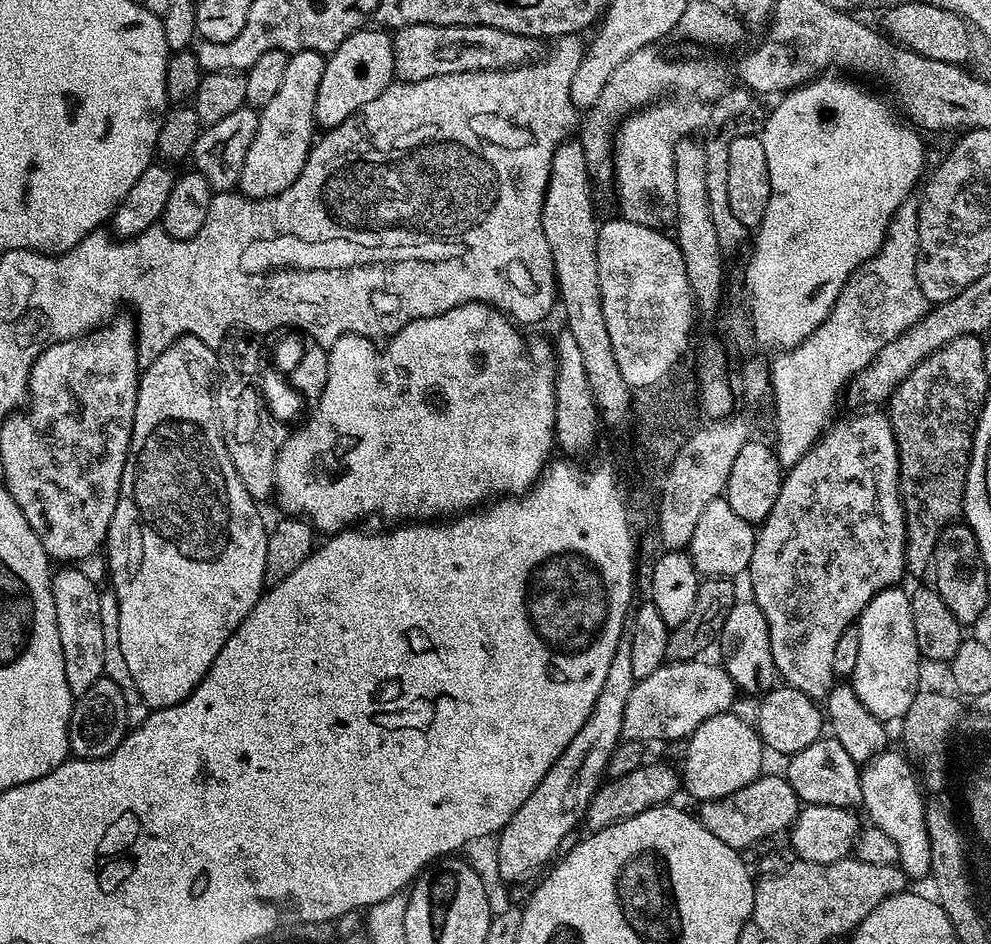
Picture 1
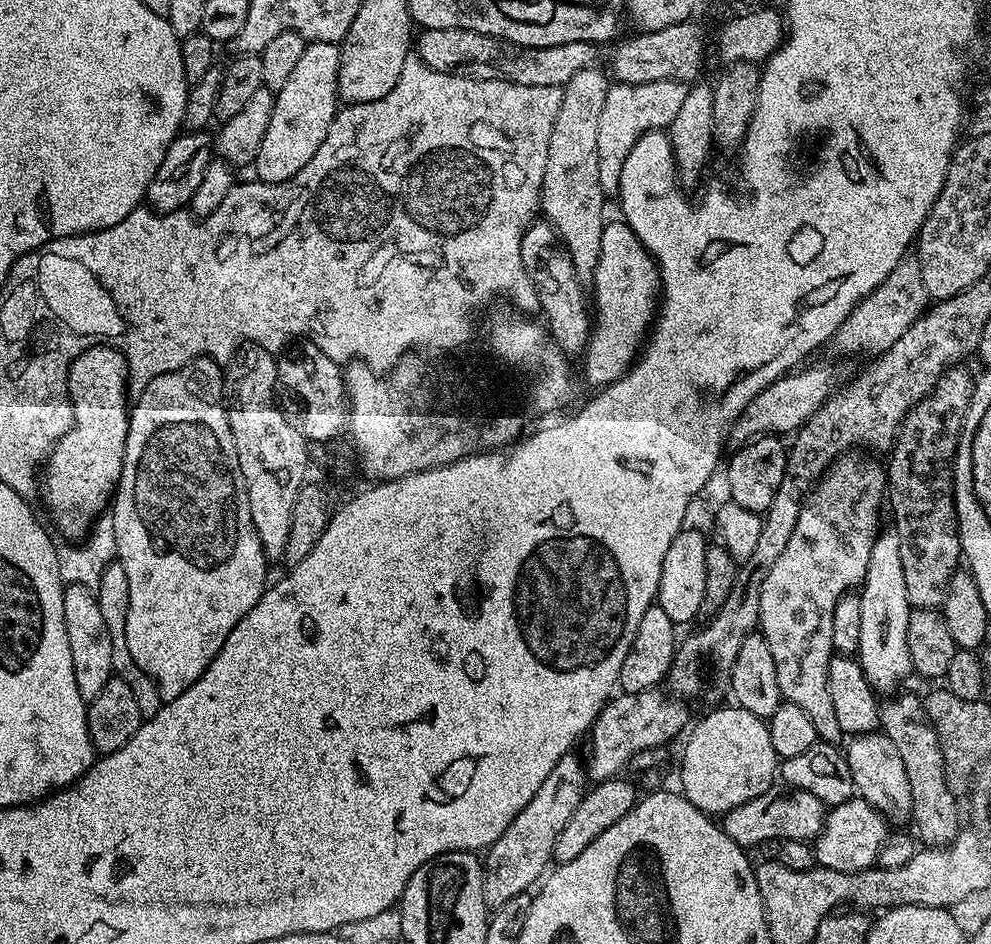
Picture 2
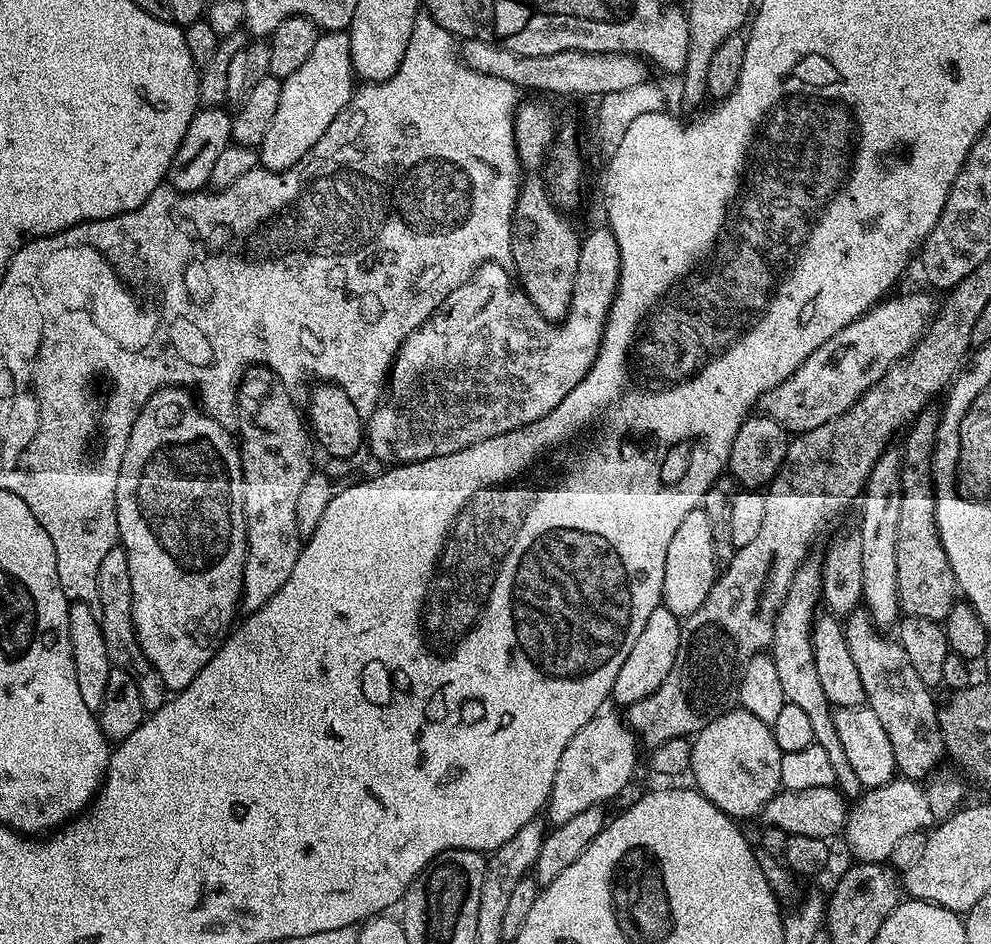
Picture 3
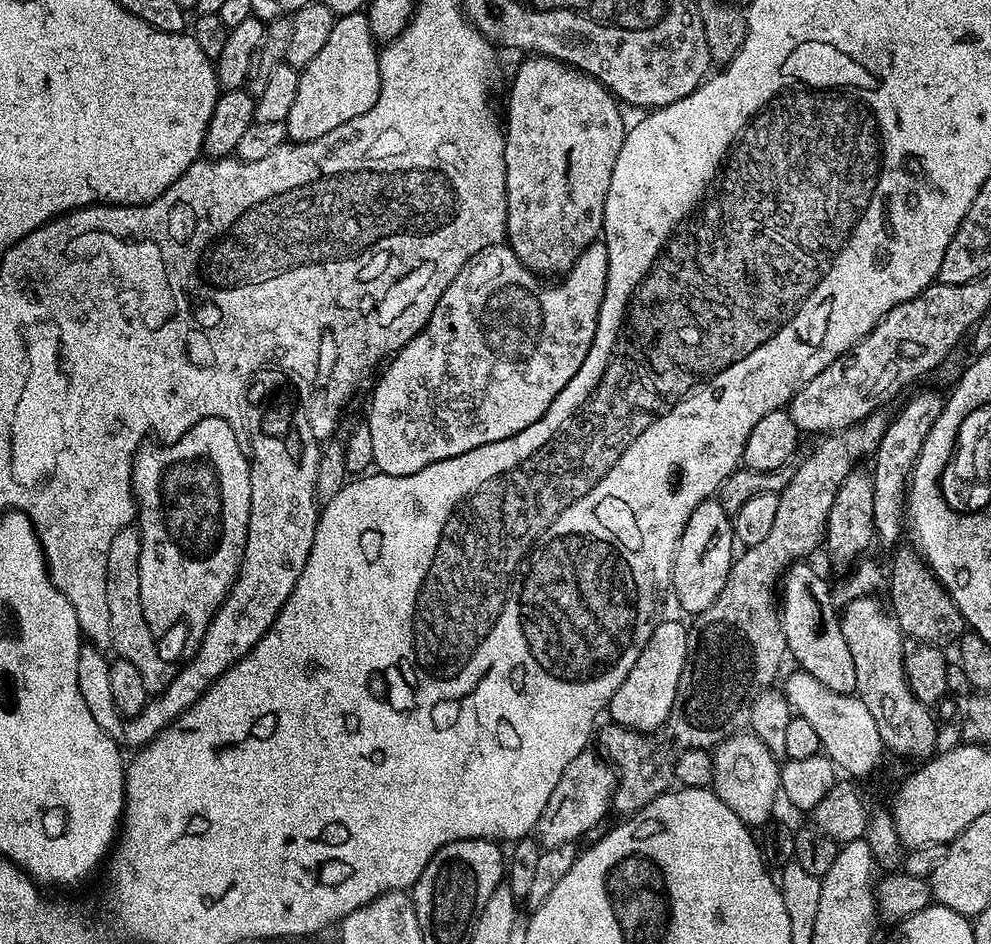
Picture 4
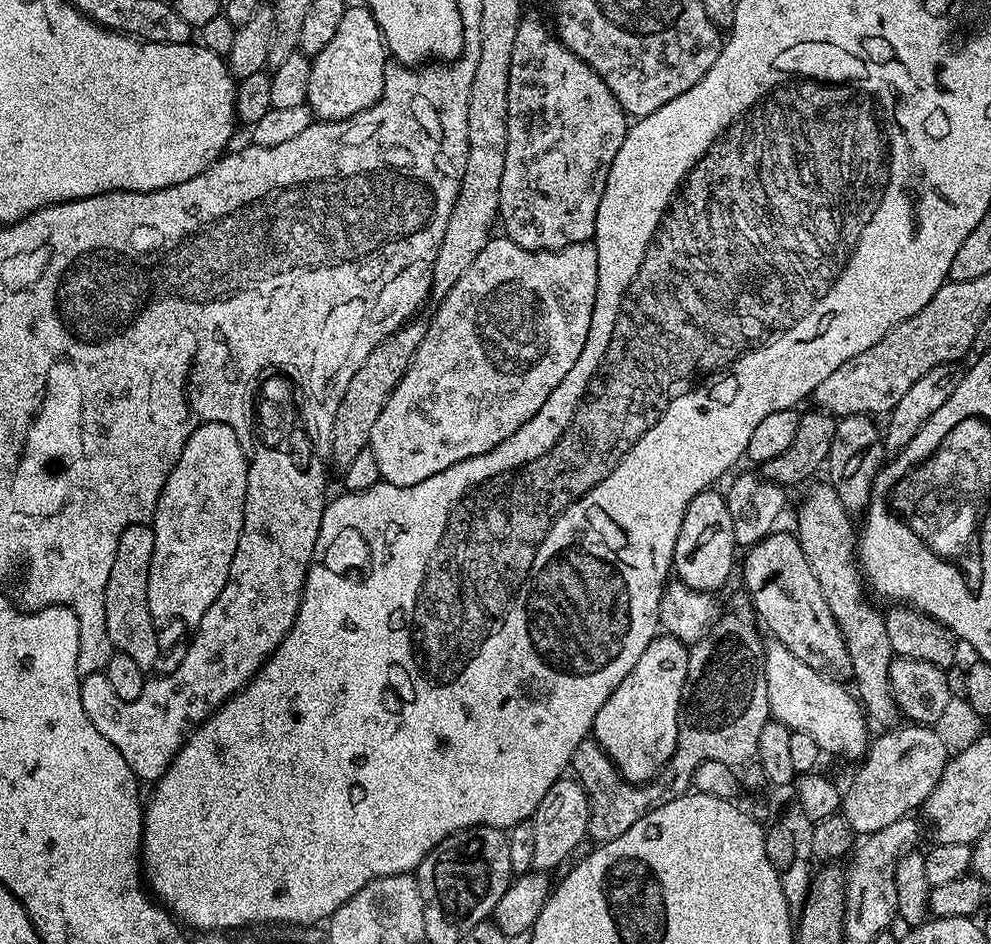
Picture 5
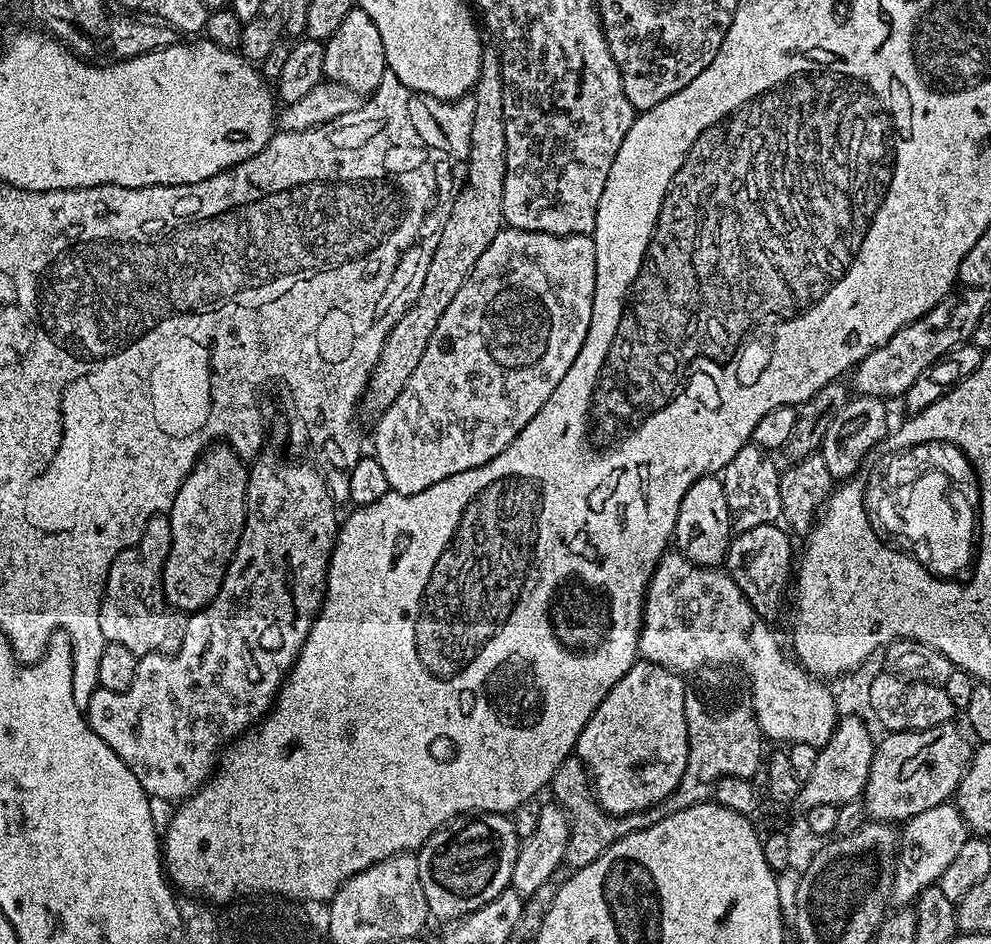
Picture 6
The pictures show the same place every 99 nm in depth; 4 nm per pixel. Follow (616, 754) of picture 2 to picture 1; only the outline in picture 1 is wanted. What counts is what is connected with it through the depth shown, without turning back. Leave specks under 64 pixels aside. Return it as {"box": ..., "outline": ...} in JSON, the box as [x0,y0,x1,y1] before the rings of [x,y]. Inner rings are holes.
{"box":[621,658,738,740],"outline":[[[704,658],[694,660],[678,660],[666,662],[650,678],[637,680],[630,690],[630,698],[626,698],[626,714],[622,718],[621,737],[625,740],[680,740],[688,738],[700,723],[714,718],[720,713],[727,713],[733,706],[732,695],[737,695],[738,689],[732,683],[727,672],[719,663],[707,664]]]}

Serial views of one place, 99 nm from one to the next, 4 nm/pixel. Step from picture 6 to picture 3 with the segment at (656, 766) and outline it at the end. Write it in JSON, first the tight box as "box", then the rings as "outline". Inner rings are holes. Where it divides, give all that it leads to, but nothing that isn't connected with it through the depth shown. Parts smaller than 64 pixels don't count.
{"box":[611,606,681,706],"outline":[[[663,606],[656,608],[650,618],[646,618],[646,626],[642,626],[642,634],[638,634],[638,642],[630,650],[626,662],[622,662],[618,670],[618,678],[614,678],[611,699],[617,700],[621,706],[627,706],[636,702],[642,702],[648,696],[652,696],[666,682],[666,674],[674,666],[674,658],[678,658],[678,646],[680,645],[681,617]]]}

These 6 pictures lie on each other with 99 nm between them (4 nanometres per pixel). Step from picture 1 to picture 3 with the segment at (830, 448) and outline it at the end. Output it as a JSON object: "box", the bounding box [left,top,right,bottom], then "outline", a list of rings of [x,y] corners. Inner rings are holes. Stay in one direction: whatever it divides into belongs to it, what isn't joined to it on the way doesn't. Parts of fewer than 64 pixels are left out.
{"box":[770,563,866,798],"outline":[[[805,563],[792,580],[792,588],[776,616],[770,657],[778,670],[778,679],[782,681],[785,701],[805,712],[813,726],[816,744],[826,750],[830,762],[834,765],[835,787],[839,788],[845,797],[860,798],[864,796],[866,789],[862,782],[858,782],[858,774],[854,774],[850,758],[846,758],[846,746],[842,746],[842,738],[838,738],[838,730],[834,726],[834,706],[822,690],[822,682],[818,679],[818,666],[814,664],[812,634],[818,619],[816,607],[819,609],[822,604],[822,568],[819,563],[812,563]]]}

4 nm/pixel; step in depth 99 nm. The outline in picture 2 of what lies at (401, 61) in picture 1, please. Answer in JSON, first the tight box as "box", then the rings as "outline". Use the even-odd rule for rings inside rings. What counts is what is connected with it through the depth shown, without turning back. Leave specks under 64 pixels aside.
{"box":[418,28,597,88],"outline":[[[425,28],[418,36],[418,55],[433,72],[448,72],[452,76],[469,76],[471,80],[501,80],[518,86],[554,86],[563,88],[578,70],[586,70],[597,63],[597,45],[586,42],[566,42],[562,46],[523,48],[507,44],[492,36],[483,36],[461,28]]]}

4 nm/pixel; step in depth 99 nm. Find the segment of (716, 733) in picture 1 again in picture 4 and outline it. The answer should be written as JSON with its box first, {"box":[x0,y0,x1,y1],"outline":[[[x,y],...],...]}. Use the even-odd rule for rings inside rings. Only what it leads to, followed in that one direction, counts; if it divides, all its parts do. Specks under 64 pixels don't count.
{"box":[712,732,780,825],"outline":[[[751,732],[736,733],[716,746],[713,751],[715,770],[712,789],[744,824],[765,825],[772,817],[776,800],[780,798],[780,762],[759,738]]]}

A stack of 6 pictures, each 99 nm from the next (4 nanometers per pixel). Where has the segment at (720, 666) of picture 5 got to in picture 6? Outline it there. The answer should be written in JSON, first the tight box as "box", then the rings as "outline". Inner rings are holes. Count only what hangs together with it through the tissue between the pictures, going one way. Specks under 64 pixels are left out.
{"box":[550,666,762,870],"outline":[[[716,666],[701,668],[699,672],[691,677],[690,682],[684,686],[684,701],[686,702],[686,730],[688,731],[688,757],[686,758],[686,770],[682,774],[682,782],[672,791],[667,798],[652,808],[647,808],[645,812],[635,812],[629,816],[612,816],[601,809],[596,800],[596,793],[592,790],[592,781],[588,774],[588,769],[584,767],[579,756],[573,754],[554,770],[554,778],[550,785],[551,799],[560,805],[560,809],[568,815],[568,845],[564,855],[564,863],[573,870],[590,866],[600,855],[614,842],[626,838],[626,834],[637,832],[643,828],[654,826],[663,816],[674,814],[678,810],[686,810],[695,804],[703,804],[713,795],[716,783],[727,776],[747,776],[755,777],[755,772],[762,768],[762,756],[760,760],[760,740],[762,733],[756,725],[756,716],[752,712],[751,703],[744,700],[736,693],[736,688],[723,676],[721,669]]]}

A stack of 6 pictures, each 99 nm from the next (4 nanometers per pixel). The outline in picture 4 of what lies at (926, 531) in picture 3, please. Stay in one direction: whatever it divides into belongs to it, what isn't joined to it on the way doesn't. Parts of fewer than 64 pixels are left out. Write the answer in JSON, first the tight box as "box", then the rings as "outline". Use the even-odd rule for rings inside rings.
{"box":[887,546,966,645],"outline":[[[912,546],[899,548],[895,549],[896,557],[892,560],[892,581],[888,584],[887,595],[890,597],[892,615],[895,616],[901,632],[905,637],[920,640],[923,644],[955,645],[966,631],[964,615],[919,551]]]}

